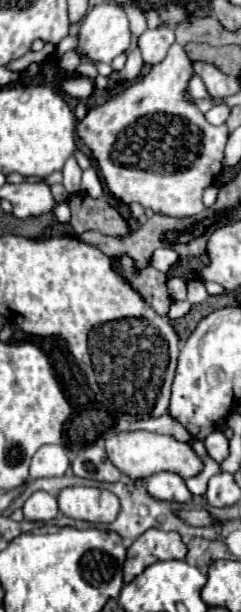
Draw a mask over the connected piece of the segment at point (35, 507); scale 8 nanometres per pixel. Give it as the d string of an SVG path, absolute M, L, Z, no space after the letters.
M35 492L23 504L23 516L29 522L53 520L57 516L57 498L47 492Z

